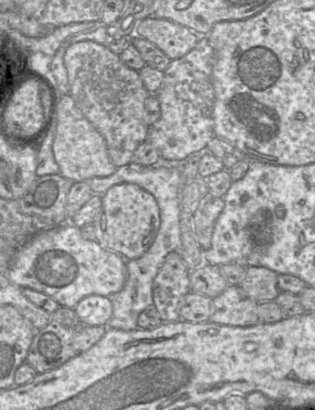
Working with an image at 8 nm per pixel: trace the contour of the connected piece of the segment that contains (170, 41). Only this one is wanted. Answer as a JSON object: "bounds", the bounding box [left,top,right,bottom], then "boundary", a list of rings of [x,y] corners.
{"bounds":[135,17,198,60],"boundary":[[[150,17],[139,22],[135,36],[143,37],[156,45],[171,60],[183,57],[198,42],[198,35],[188,27],[168,19]]]}

